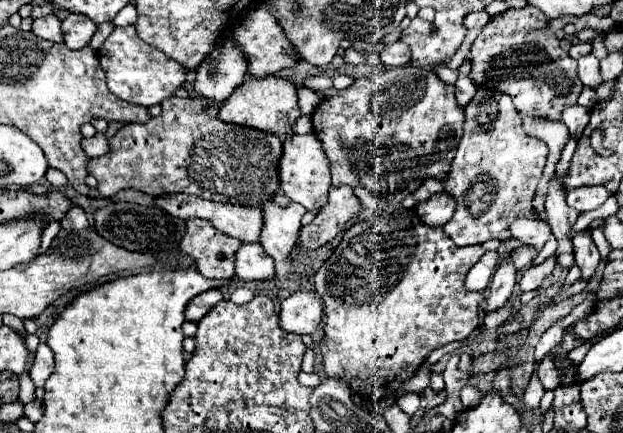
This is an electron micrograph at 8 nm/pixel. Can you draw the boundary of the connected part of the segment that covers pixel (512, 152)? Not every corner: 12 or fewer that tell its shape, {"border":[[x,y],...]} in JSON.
{"border":[[509,95],[465,109],[445,193],[455,245],[535,219],[547,145]]}

